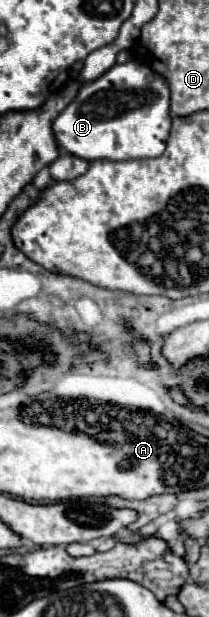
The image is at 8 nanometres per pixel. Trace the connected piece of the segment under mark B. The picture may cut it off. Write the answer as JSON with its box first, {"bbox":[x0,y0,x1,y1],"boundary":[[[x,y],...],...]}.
{"bbox":[54,61,170,161],"boundary":[[[128,61],[124,65],[116,63],[98,79],[84,83],[76,99],[54,121],[60,149],[86,161],[160,157],[170,127],[170,87],[162,75],[138,61]]]}

